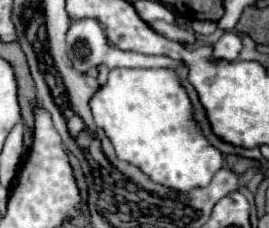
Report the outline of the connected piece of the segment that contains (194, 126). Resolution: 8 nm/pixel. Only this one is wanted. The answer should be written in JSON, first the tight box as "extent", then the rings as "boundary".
{"extent":[89,69,223,193],"boundary":[[[111,69],[107,83],[91,97],[89,107],[95,125],[105,131],[117,157],[139,167],[151,181],[159,185],[187,193],[197,187],[207,187],[213,175],[223,167],[221,151],[203,135],[199,121],[193,117],[189,93],[173,69]]]}

